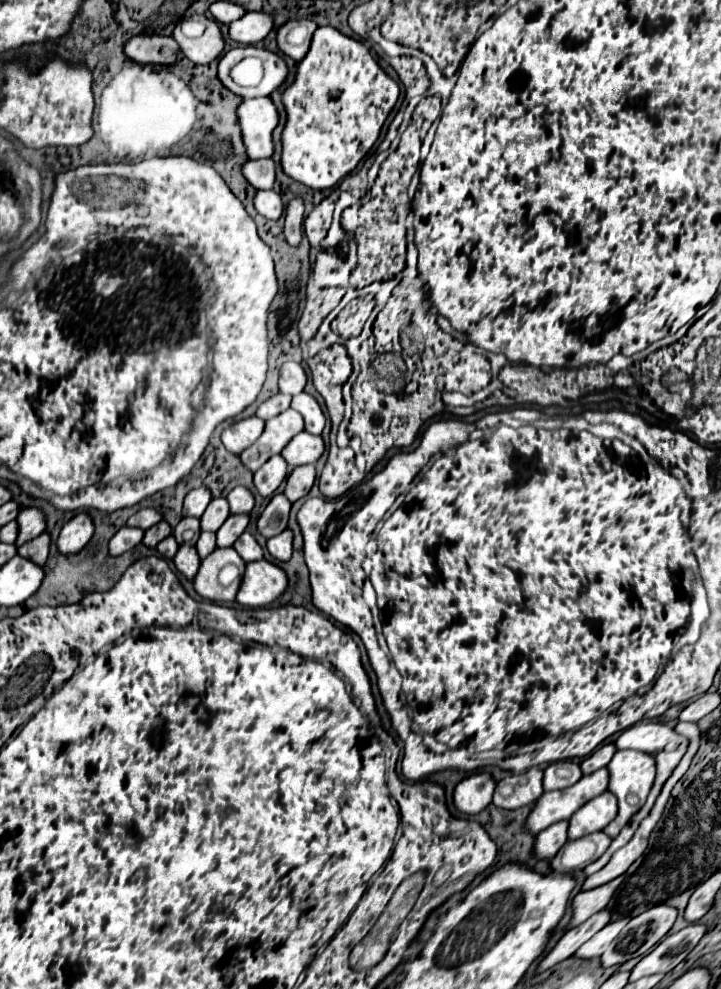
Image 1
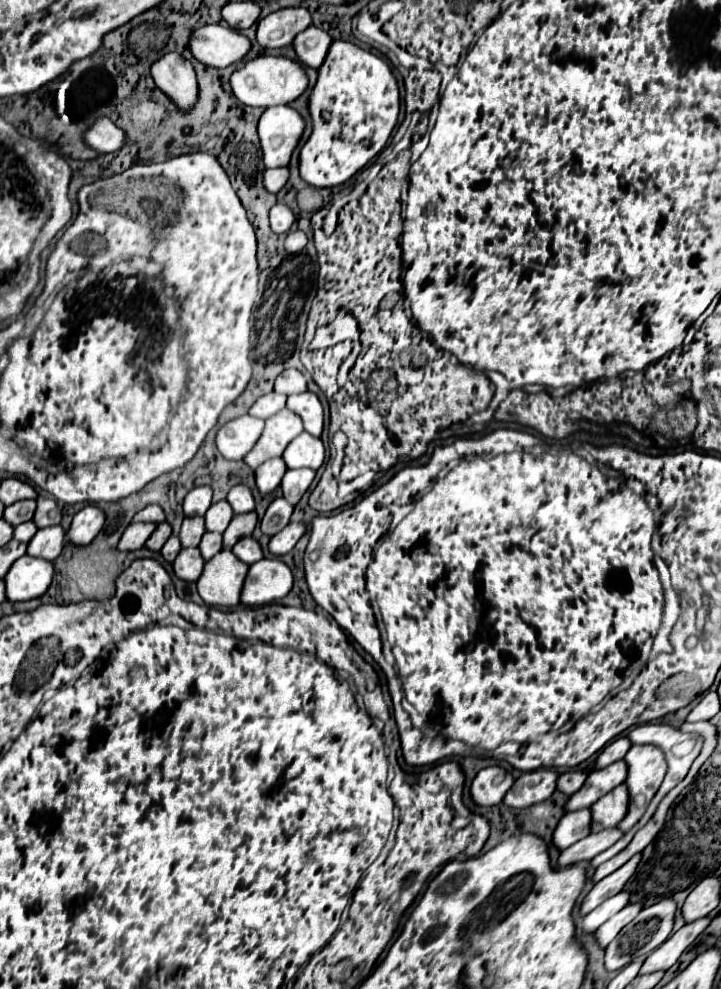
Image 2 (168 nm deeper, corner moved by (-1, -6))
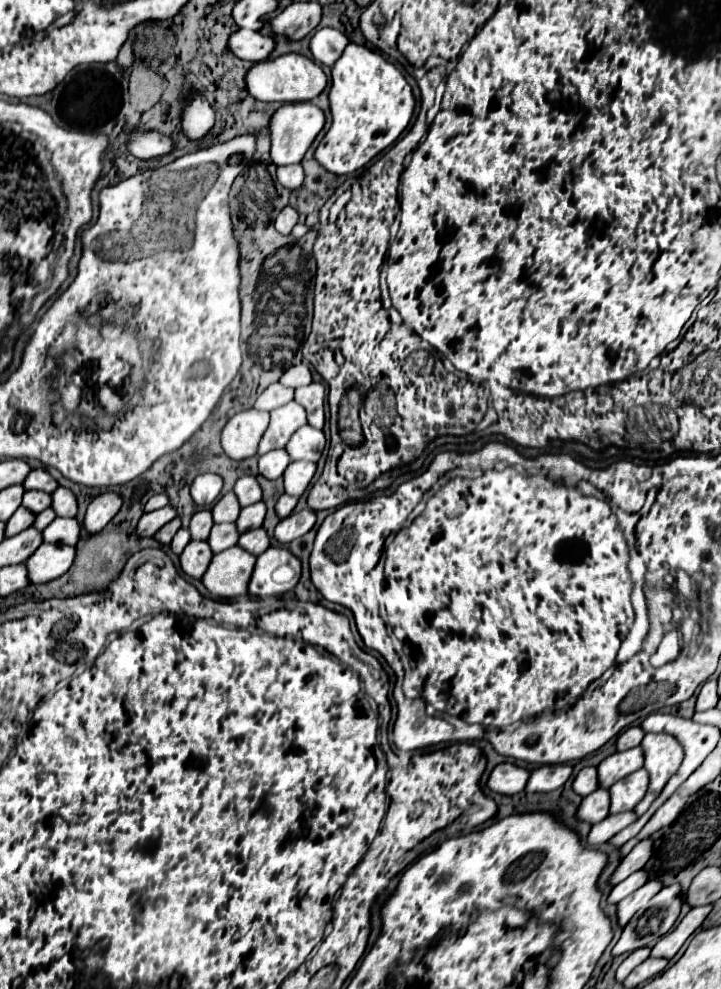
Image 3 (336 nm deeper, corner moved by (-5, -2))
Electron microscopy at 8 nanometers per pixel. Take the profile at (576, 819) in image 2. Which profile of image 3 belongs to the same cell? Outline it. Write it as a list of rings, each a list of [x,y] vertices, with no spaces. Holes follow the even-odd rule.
[[[597,788],[593,794],[585,796],[577,810],[577,818],[589,824],[601,822],[607,814],[609,814],[609,790],[605,788]]]

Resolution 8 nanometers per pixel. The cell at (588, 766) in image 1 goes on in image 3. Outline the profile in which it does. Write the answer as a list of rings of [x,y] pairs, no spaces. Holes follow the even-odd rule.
[[[631,726],[627,728],[623,734],[619,734],[617,738],[617,750],[629,750],[633,746],[639,746],[643,740],[645,732],[641,730],[641,726]]]

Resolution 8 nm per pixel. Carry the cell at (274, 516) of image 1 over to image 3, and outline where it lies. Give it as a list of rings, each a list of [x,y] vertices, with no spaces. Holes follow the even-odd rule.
[[[283,494],[283,496],[277,500],[277,506],[275,506],[277,516],[279,516],[279,518],[287,518],[287,516],[293,512],[293,508],[297,506],[297,500],[299,500],[299,498],[295,498],[295,496]]]

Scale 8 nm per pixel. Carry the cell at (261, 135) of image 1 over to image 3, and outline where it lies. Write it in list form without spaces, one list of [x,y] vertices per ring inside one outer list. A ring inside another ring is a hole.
[[[283,104],[271,118],[271,160],[277,166],[299,164],[323,126],[325,114],[315,104]]]

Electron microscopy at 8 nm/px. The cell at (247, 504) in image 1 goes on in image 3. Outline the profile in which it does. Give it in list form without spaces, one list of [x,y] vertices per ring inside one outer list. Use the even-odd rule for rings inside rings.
[[[243,476],[243,478],[239,478],[237,484],[235,484],[235,494],[237,494],[237,498],[239,498],[239,504],[245,508],[245,506],[251,506],[251,504],[259,502],[261,496],[263,496],[263,490],[261,490],[257,478],[253,478],[253,476]]]

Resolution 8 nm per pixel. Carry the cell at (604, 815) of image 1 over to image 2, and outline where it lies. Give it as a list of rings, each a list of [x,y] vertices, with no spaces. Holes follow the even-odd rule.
[[[619,784],[613,792],[599,798],[591,806],[591,832],[615,828],[623,820],[627,804],[629,804],[629,794],[625,784]]]

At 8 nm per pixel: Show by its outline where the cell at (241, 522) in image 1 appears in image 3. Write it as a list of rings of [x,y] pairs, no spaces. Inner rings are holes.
[[[263,502],[251,504],[241,510],[241,514],[237,518],[237,528],[241,534],[251,528],[259,528],[263,524],[263,518],[265,518],[265,504]]]

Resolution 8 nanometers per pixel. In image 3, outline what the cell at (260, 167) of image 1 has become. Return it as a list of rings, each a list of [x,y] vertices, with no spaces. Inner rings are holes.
[[[293,164],[293,166],[279,166],[277,168],[277,180],[289,188],[289,190],[295,190],[301,186],[303,182],[303,168],[301,164]]]

